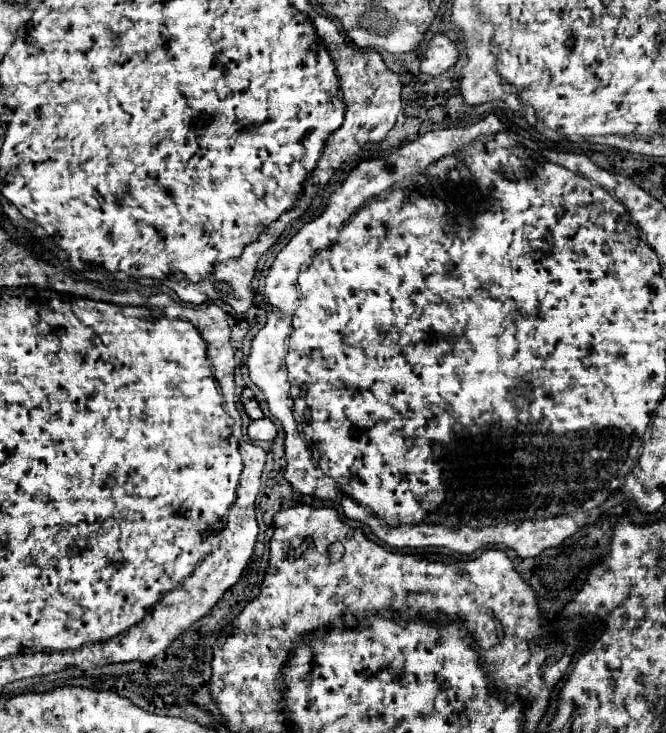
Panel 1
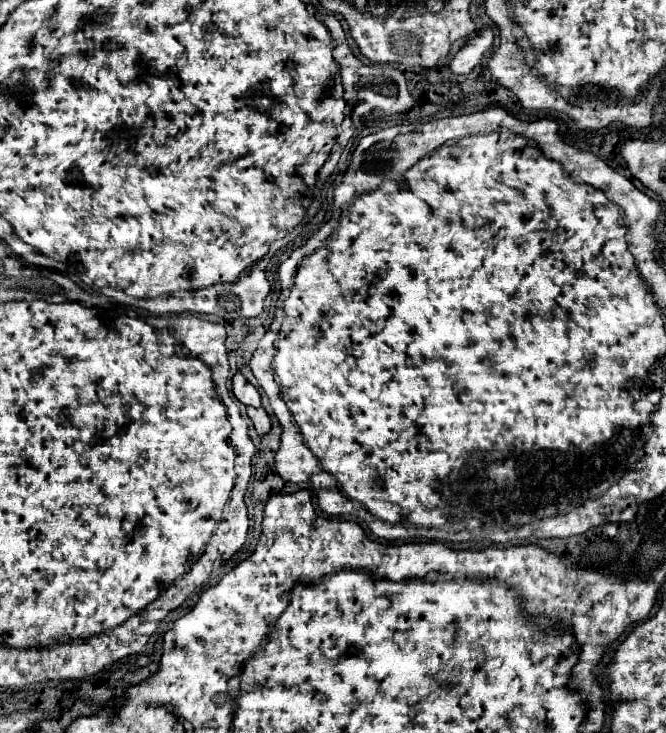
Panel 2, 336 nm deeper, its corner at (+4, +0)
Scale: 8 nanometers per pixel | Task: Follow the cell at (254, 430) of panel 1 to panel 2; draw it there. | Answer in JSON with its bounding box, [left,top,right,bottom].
[247,408,271,434]

